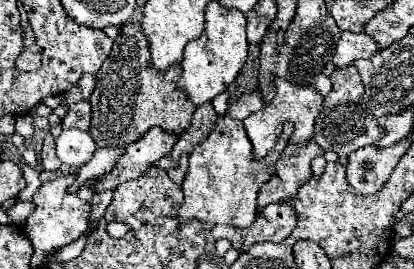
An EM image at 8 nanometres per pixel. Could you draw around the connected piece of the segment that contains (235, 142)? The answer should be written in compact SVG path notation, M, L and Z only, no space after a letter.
M216 120L216 128L210 132L208 140L198 144L190 154L190 168L186 172L182 192L184 202L178 208L178 220L200 220L204 224L216 226L226 224L234 228L248 228L256 220L256 194L260 186L272 176L274 164L292 136L292 124L284 126L284 132L276 140L276 146L268 156L254 160L252 144L244 132L242 122L238 120Z

